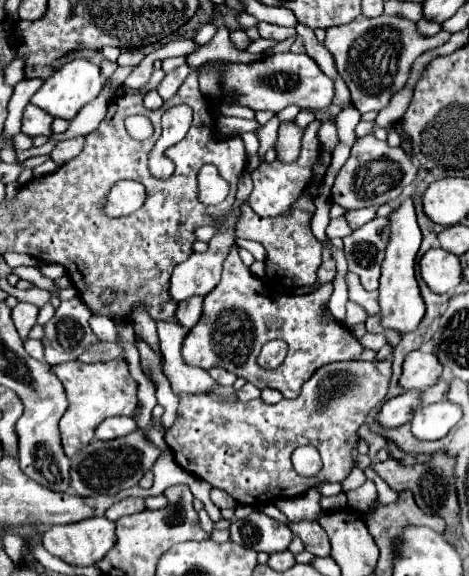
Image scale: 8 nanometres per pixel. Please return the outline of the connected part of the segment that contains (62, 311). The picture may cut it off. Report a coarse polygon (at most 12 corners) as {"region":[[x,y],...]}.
{"region":[[79,296],[43,326],[51,366],[77,360],[97,342]]}

